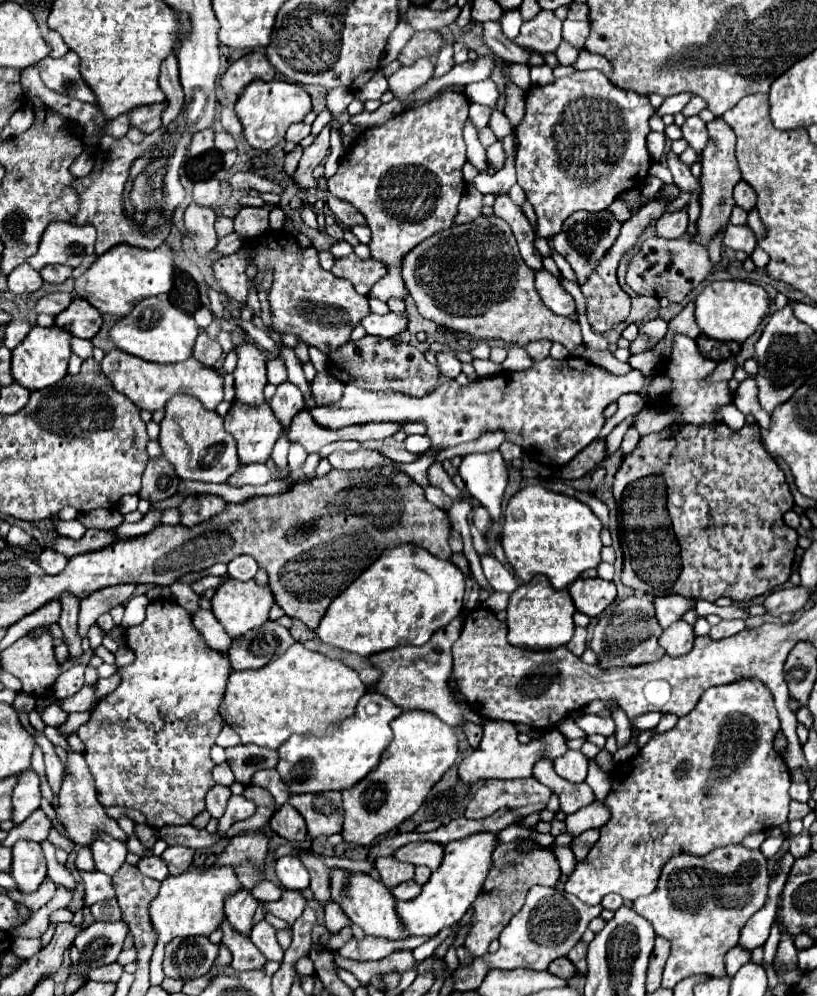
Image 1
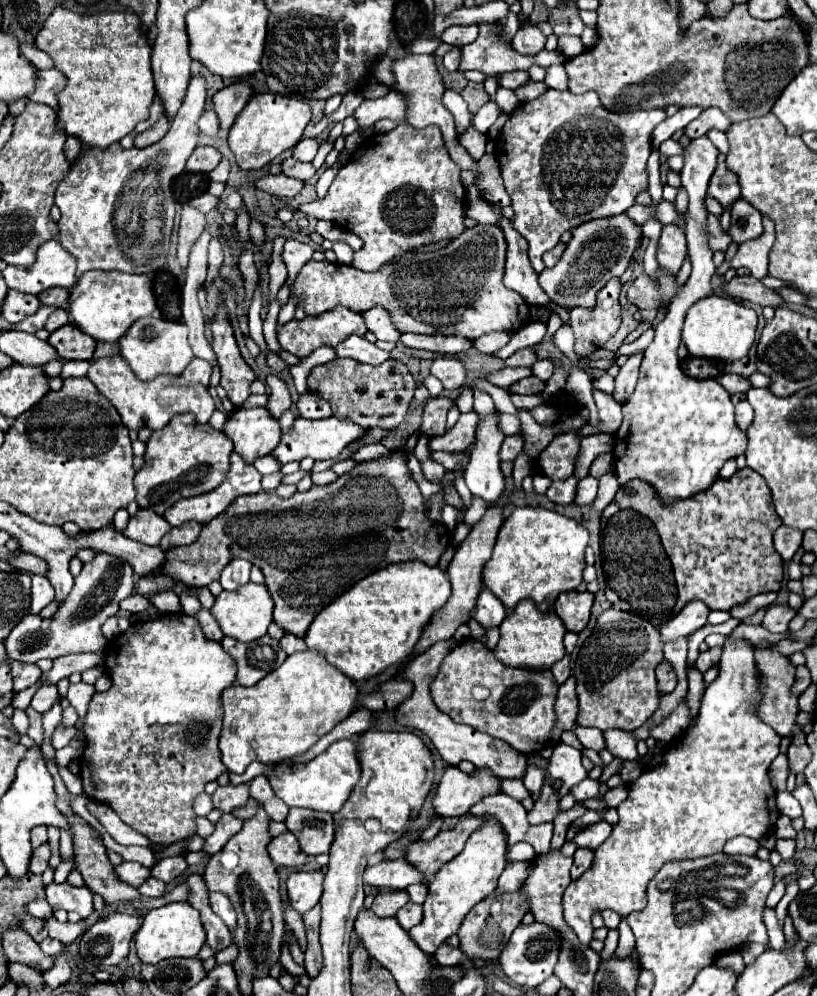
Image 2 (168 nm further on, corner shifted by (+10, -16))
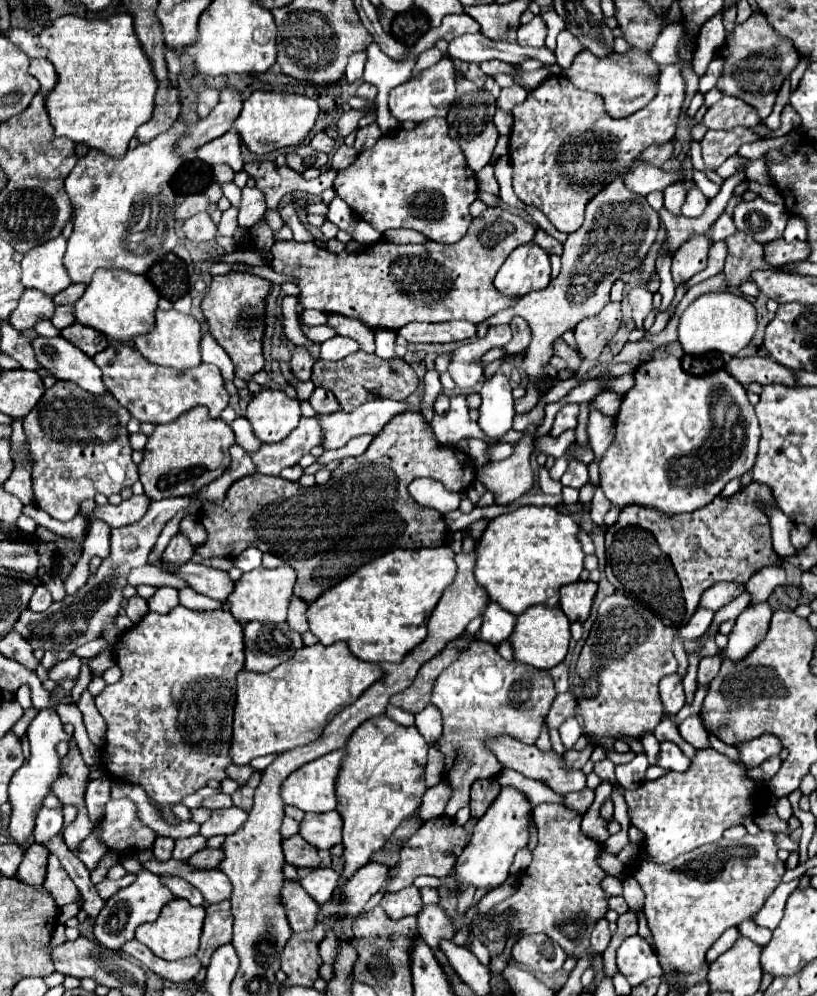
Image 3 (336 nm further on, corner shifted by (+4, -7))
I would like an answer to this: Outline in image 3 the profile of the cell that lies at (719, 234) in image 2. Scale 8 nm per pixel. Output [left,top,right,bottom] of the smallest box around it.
[725,231,775,287]

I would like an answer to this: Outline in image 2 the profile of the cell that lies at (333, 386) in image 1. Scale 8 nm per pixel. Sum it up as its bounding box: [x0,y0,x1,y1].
[297,392,333,420]

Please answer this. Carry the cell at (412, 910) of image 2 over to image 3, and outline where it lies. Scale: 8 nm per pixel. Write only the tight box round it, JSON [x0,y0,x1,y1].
[417,905,455,949]

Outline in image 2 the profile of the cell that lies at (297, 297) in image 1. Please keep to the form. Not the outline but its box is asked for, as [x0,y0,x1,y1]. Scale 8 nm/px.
[277,308,367,358]

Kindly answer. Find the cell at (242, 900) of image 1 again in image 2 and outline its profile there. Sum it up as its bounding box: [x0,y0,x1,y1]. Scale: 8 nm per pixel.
[209,892,237,930]

